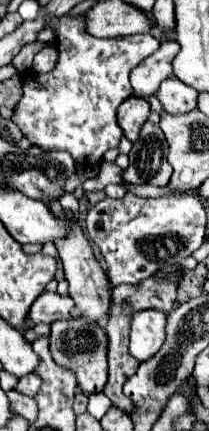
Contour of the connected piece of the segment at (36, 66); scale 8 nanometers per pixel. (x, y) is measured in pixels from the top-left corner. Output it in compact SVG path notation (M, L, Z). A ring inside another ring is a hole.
M44 44L44 48L40 48L40 52L34 56L32 70L50 72L54 68L56 60L58 60L58 50L52 44Z

